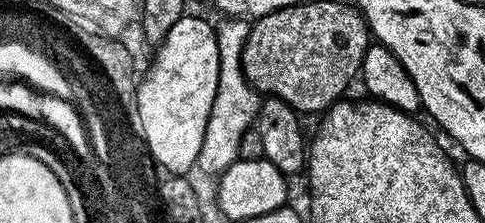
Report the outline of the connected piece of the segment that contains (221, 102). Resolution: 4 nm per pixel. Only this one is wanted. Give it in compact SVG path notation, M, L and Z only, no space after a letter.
M227 17L218 22L217 59L219 74L217 75L217 95L213 95L213 107L209 111L209 123L205 127L205 139L201 139L201 155L197 162L198 172L218 175L224 173L233 162L240 160L239 144L243 136L256 124L261 102L260 94L245 79L245 71L241 63L241 55L245 47L245 39L249 39L252 22L241 17Z

